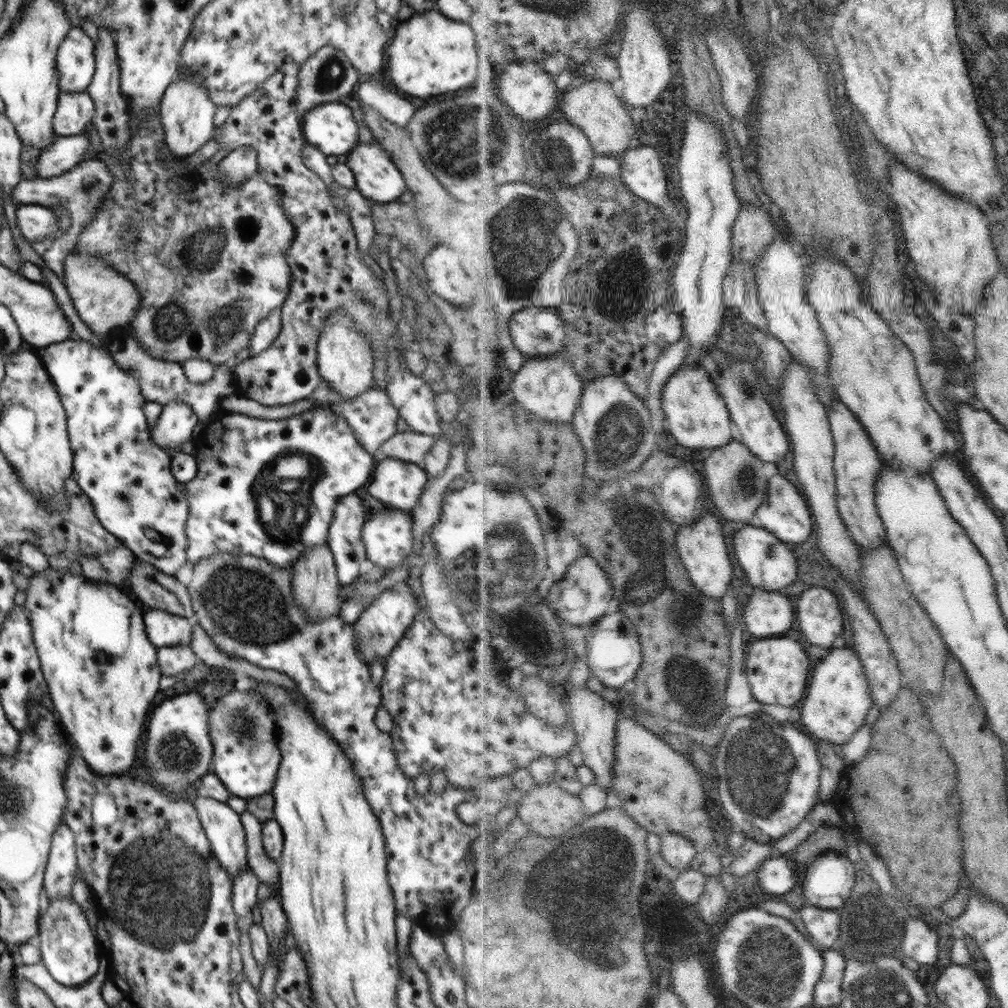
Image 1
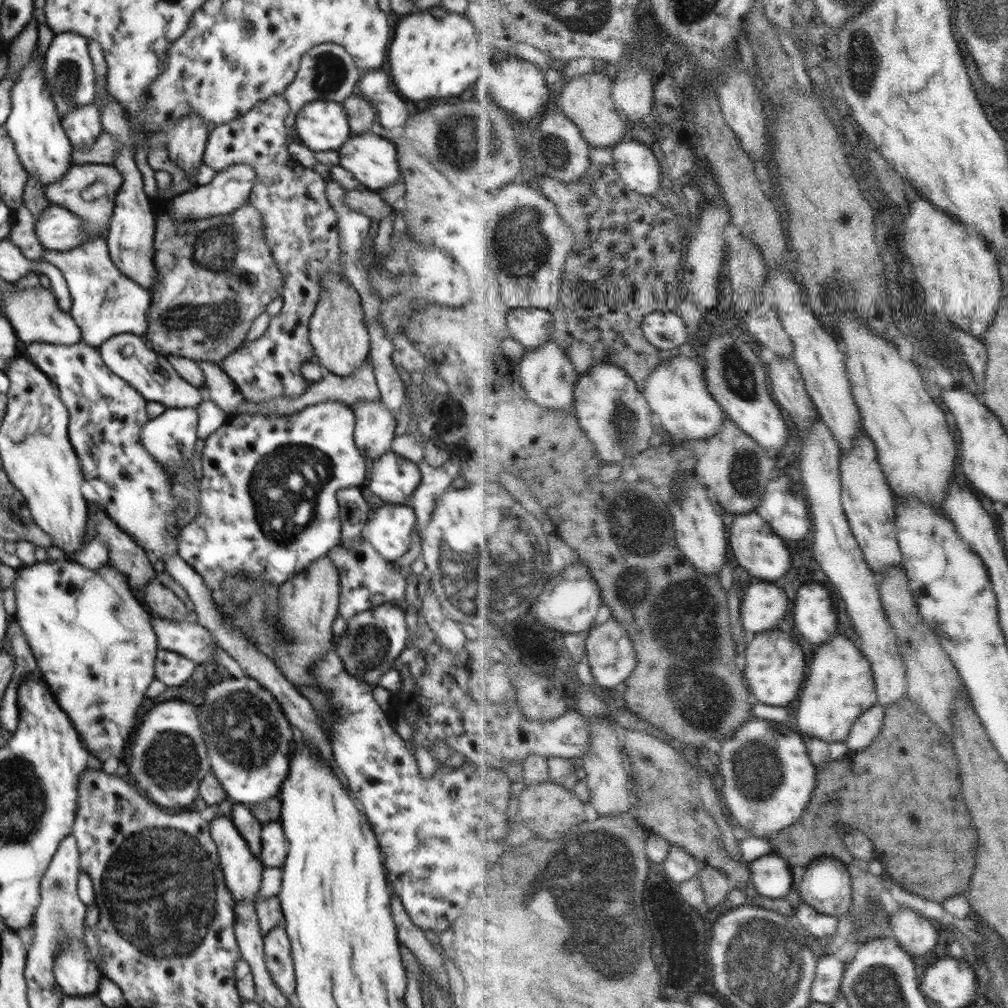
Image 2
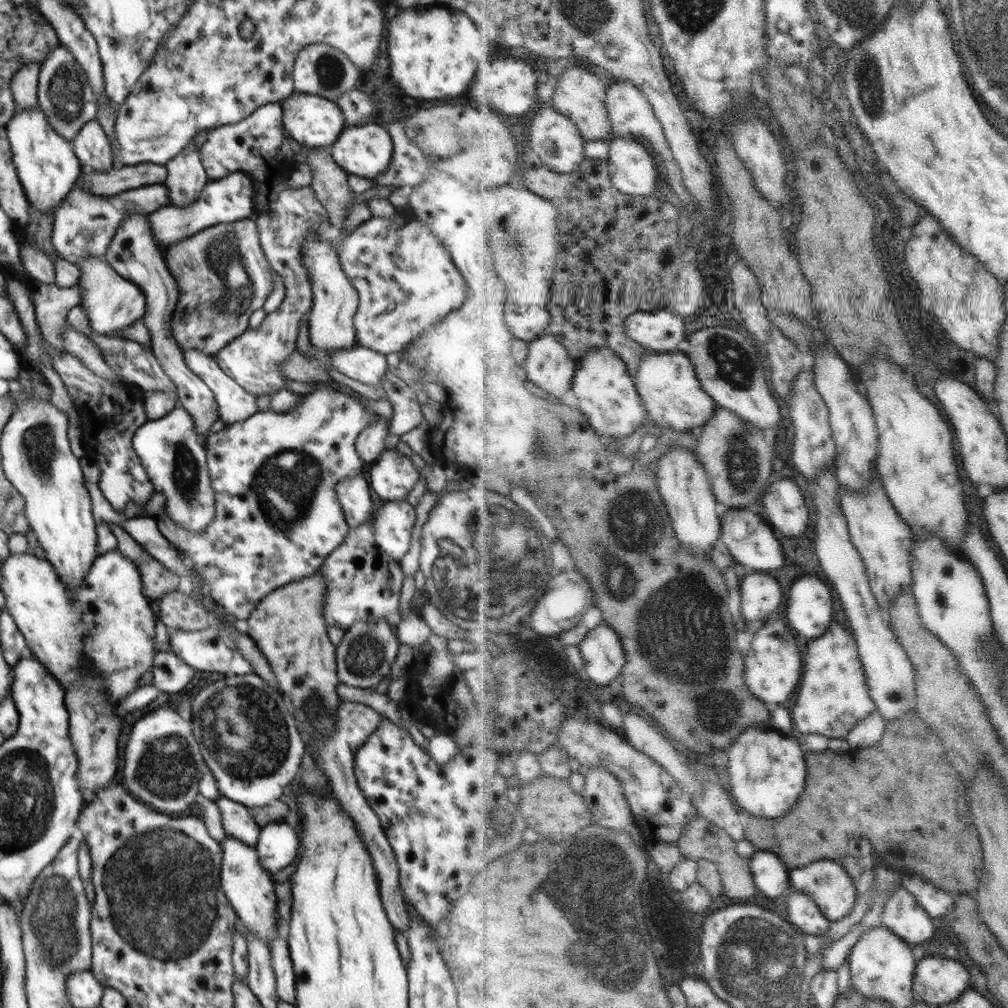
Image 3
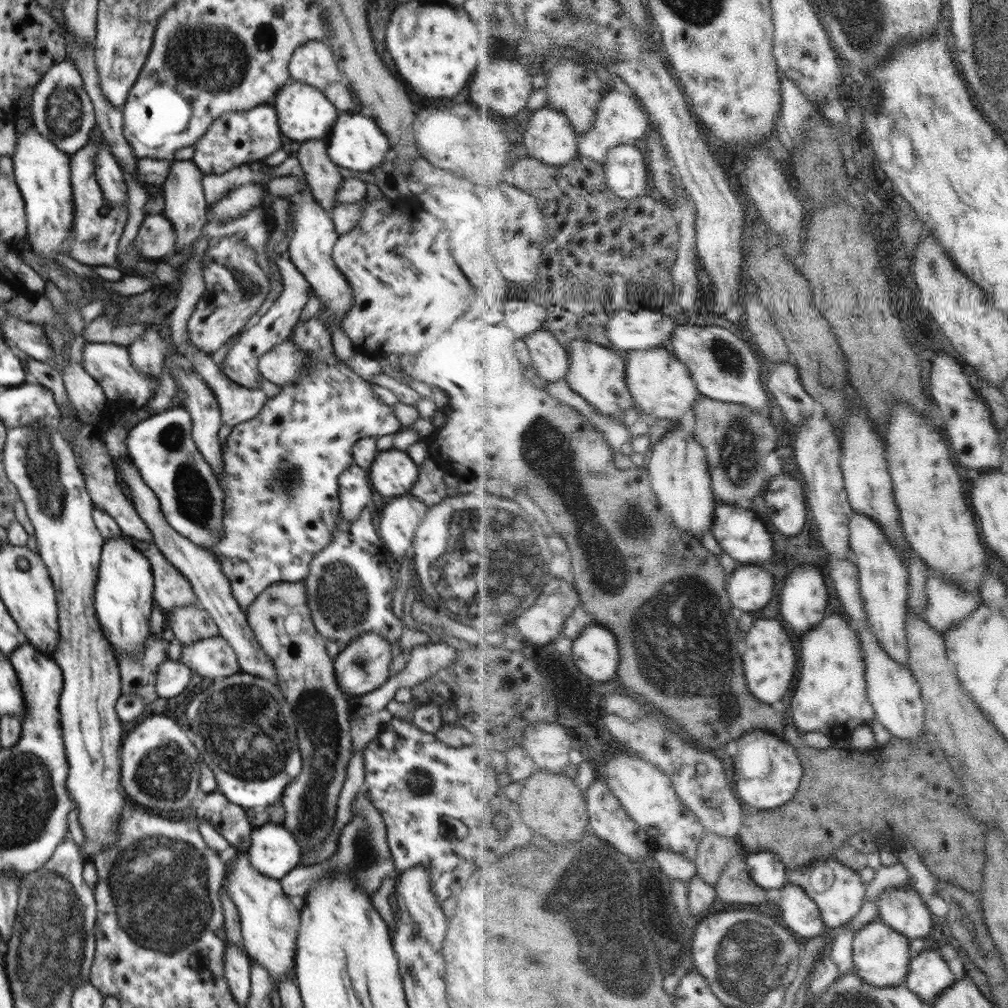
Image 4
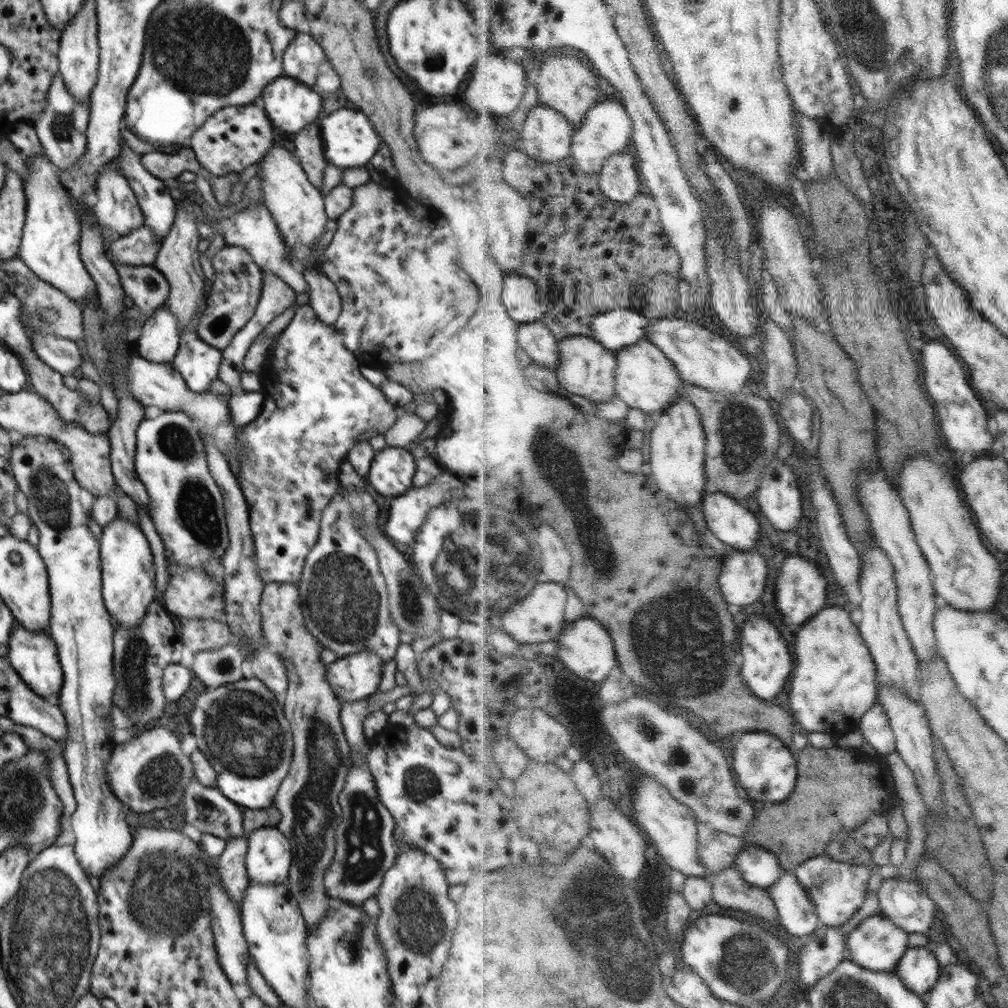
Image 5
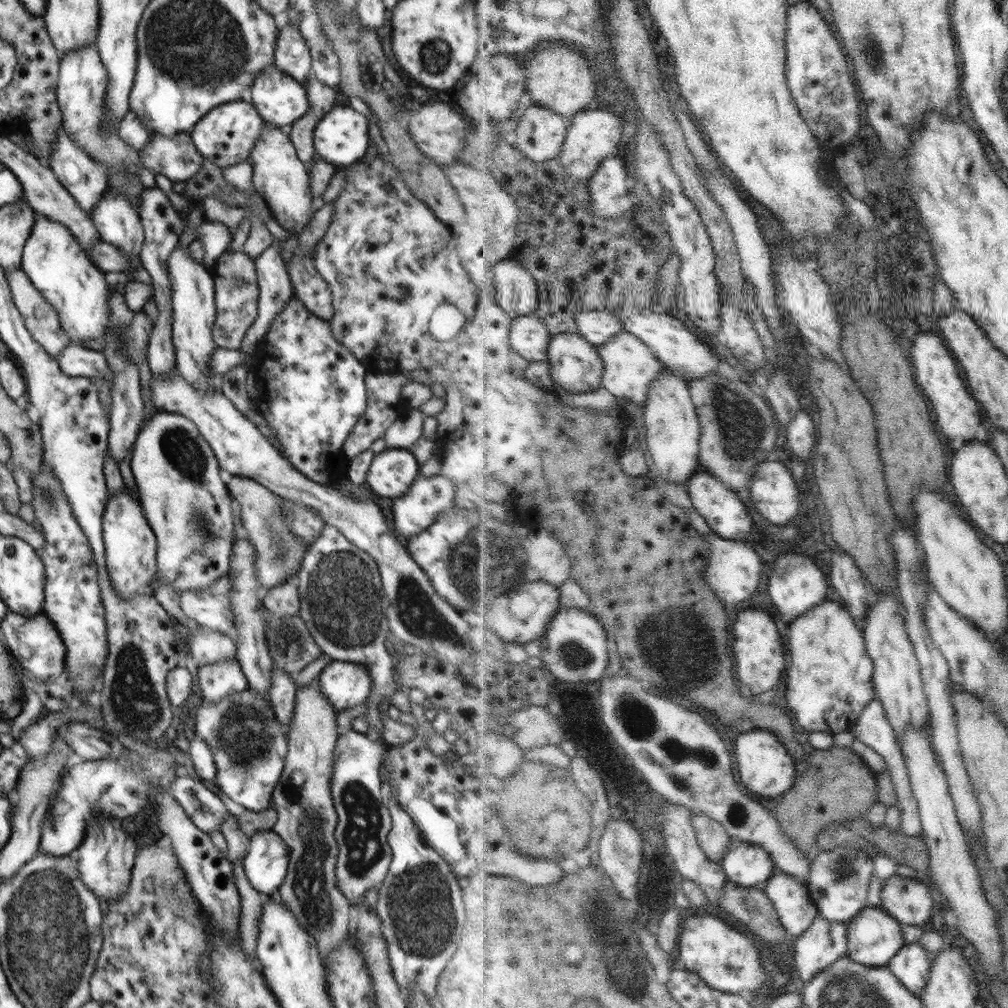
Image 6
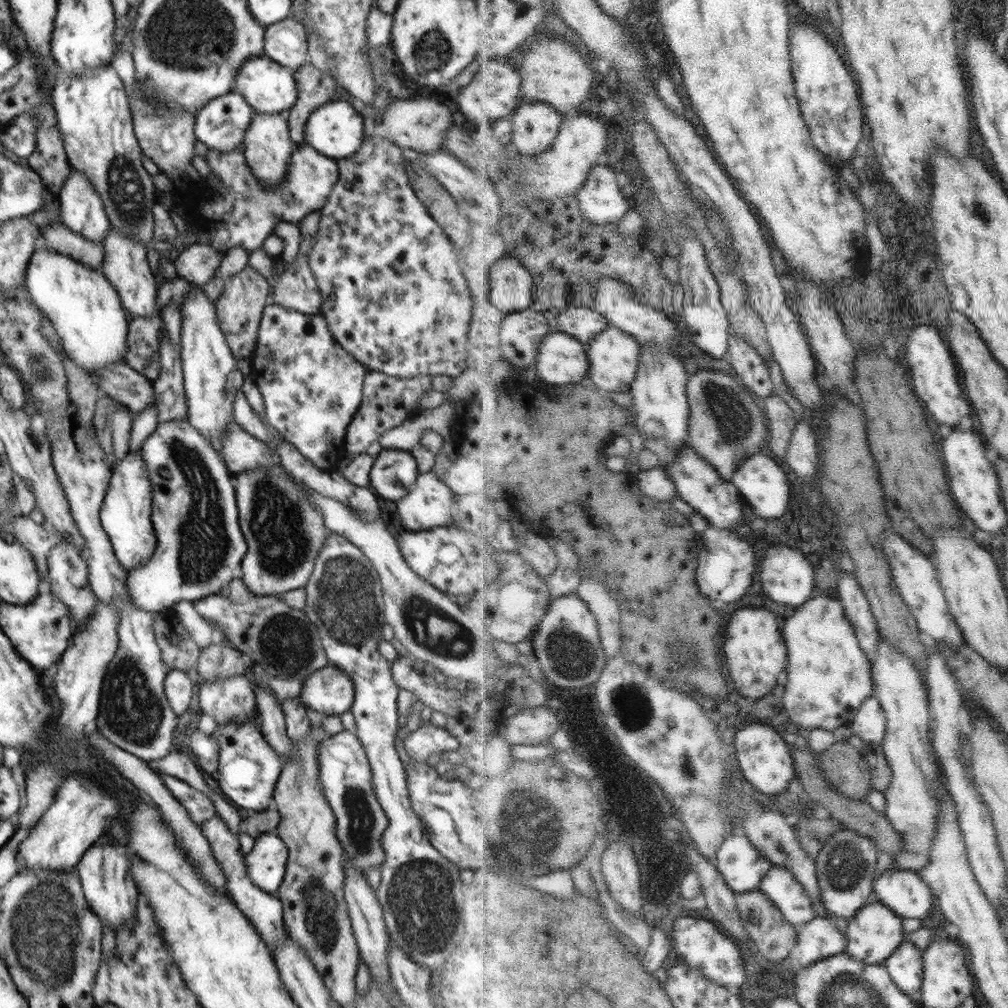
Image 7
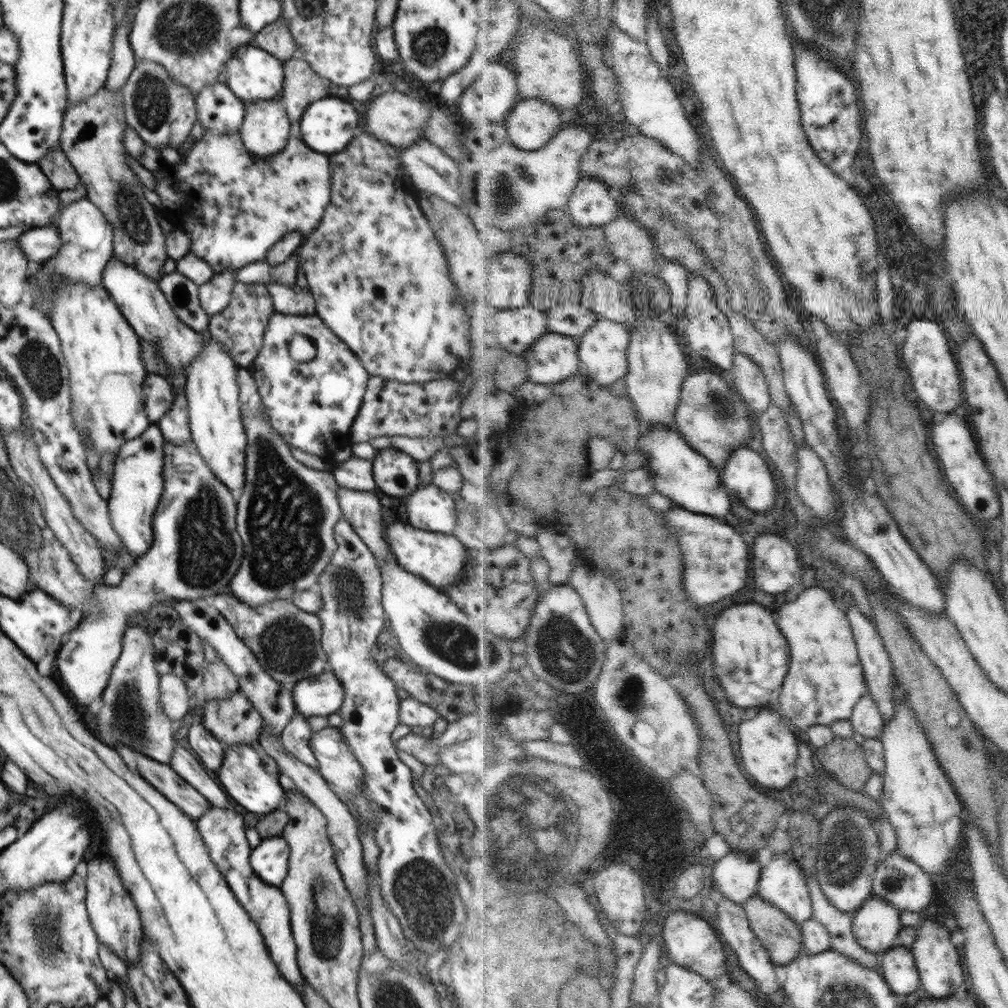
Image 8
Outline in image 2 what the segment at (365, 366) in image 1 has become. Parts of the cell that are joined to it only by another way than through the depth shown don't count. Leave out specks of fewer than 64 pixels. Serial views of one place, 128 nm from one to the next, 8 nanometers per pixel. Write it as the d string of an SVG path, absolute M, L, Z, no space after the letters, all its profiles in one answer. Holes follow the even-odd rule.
M326 272L320 278L320 300L310 318L310 342L315 361L336 376L352 376L370 354L369 332L364 320L363 306L358 290L346 276Z

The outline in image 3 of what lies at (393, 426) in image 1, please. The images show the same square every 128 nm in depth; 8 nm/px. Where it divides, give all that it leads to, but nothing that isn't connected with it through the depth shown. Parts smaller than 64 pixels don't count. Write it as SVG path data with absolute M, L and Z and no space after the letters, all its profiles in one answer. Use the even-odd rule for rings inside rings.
M380 419L366 425L366 429L356 437L355 448L364 463L372 464L386 450L386 436L390 433L390 420Z

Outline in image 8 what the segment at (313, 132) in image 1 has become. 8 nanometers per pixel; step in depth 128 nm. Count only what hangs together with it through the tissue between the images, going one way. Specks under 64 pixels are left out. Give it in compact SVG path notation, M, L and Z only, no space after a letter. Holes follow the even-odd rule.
M256 45L243 47L234 54L222 73L224 73L225 84L244 102L256 103L256 100L280 99L282 92L284 92L283 62Z

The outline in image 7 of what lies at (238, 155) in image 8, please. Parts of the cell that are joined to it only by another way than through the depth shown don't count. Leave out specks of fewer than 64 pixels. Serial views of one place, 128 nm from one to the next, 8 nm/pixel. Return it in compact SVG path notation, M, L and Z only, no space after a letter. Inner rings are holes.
M308 143L295 146L286 168L284 182L274 190L264 188L258 182L250 166L246 164L245 155L240 148L228 154L208 148L204 159L214 175L214 180L218 181L220 190L210 189L205 185L196 186L193 190L205 189L209 198L220 195L228 204L229 212L224 223L208 232L212 238L210 242L206 242L221 255L227 254L236 245L242 245L249 254L262 248L264 241L274 234L274 227L278 222L283 220L296 224L301 222L307 214L321 210L339 179L336 160L319 153Z

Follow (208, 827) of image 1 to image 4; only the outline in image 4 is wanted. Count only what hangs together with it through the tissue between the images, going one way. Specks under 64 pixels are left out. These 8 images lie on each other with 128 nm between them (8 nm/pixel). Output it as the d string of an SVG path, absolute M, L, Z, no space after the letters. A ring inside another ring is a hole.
M246 850L238 851L232 861L230 873L225 878L223 884L226 884L230 898L238 908L246 956L252 962L262 964L270 972L275 984L287 976L294 976L300 910L282 890L280 881L256 870L250 863Z

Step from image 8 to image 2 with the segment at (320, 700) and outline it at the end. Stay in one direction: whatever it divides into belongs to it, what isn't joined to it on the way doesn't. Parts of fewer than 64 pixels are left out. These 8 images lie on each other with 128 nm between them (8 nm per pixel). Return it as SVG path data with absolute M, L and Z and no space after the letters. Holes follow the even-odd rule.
M382 604L348 620L346 632L341 635L336 651L350 675L375 685L382 673L393 668L396 657L406 648L407 641L405 608L395 604Z

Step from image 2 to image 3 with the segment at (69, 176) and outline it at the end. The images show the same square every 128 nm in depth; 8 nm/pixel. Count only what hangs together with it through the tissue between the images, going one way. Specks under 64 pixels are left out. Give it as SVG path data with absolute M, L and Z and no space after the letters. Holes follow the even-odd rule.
M152 163L114 166L106 171L96 171L88 165L81 165L81 175L77 182L82 184L84 190L96 196L110 198L148 184L164 185L166 178L167 168Z

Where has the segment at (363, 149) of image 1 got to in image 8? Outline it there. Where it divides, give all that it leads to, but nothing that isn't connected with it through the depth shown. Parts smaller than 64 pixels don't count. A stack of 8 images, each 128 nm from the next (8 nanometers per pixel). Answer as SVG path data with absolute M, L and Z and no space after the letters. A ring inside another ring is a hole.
M328 96L312 102L306 108L299 124L298 138L301 138L312 150L328 156L342 152L361 129L362 115L361 112L356 112L356 104L350 104L346 98Z

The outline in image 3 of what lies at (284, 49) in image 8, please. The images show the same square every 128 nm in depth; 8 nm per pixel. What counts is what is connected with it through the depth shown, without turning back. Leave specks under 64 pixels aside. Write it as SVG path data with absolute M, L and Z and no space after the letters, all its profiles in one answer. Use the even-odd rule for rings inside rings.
M323 43L310 44L294 60L293 84L295 94L314 94L336 100L336 96L359 86L361 70L339 49Z

